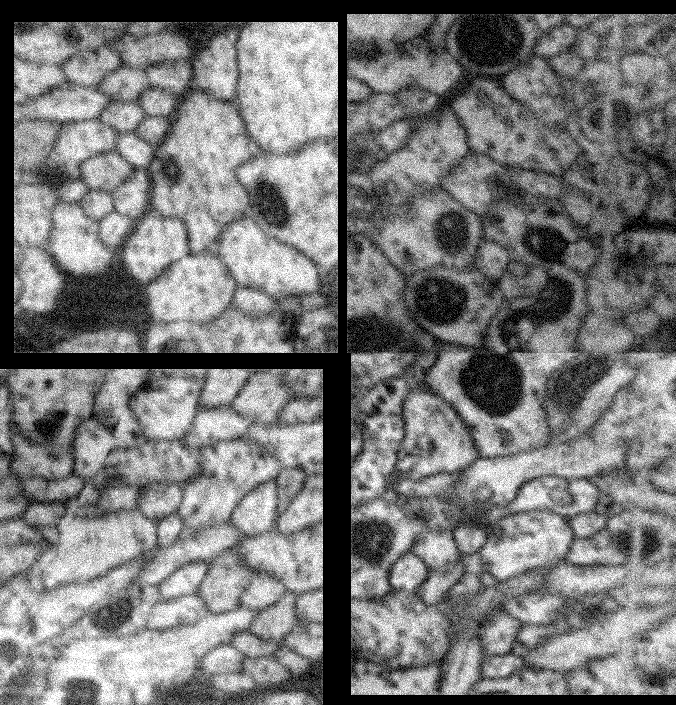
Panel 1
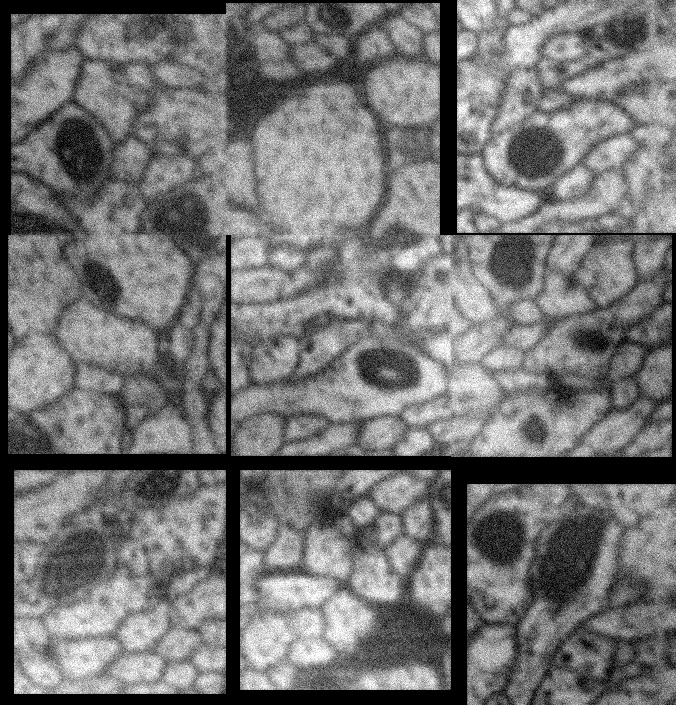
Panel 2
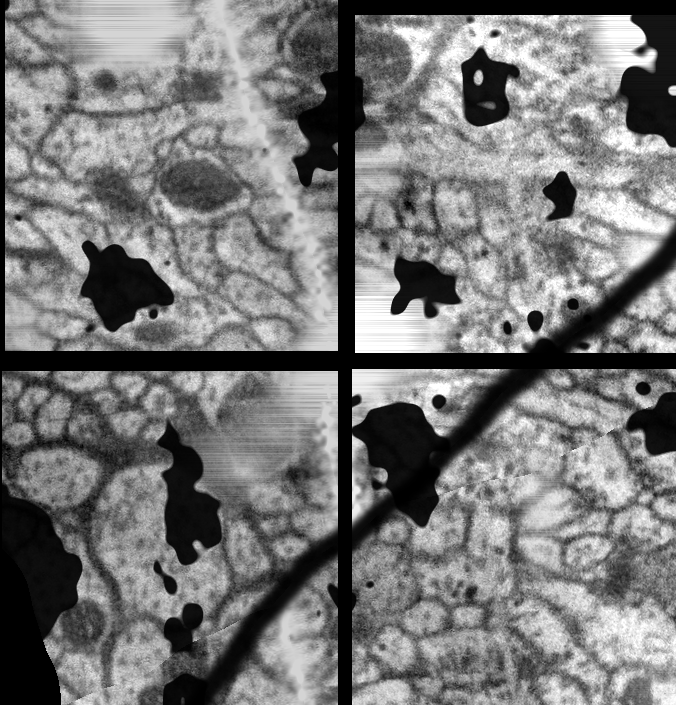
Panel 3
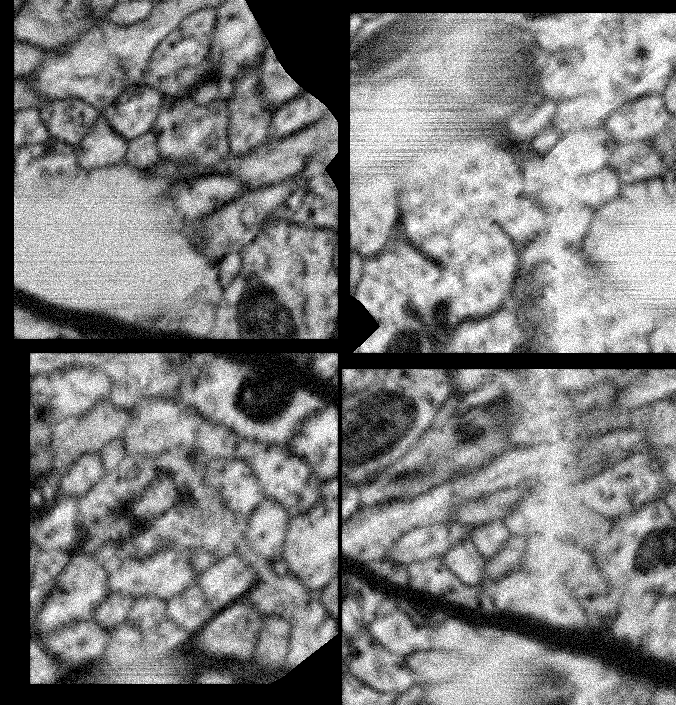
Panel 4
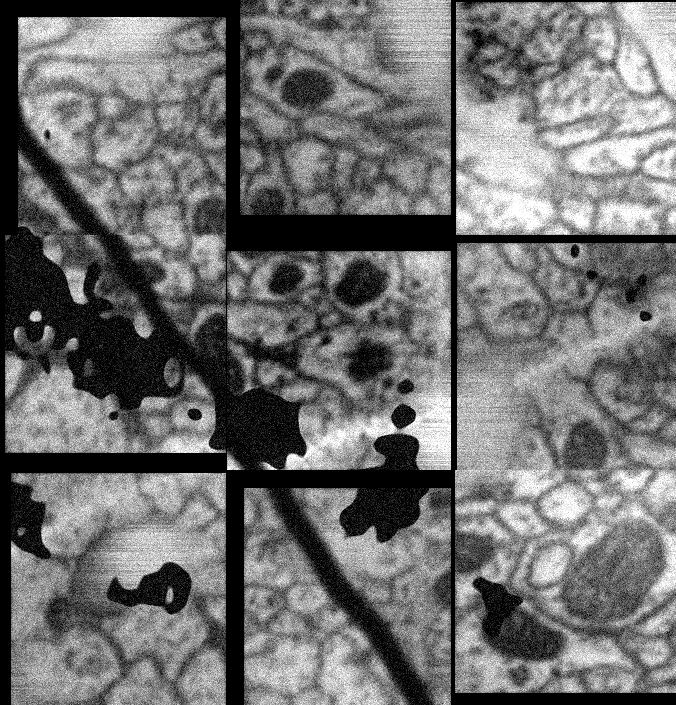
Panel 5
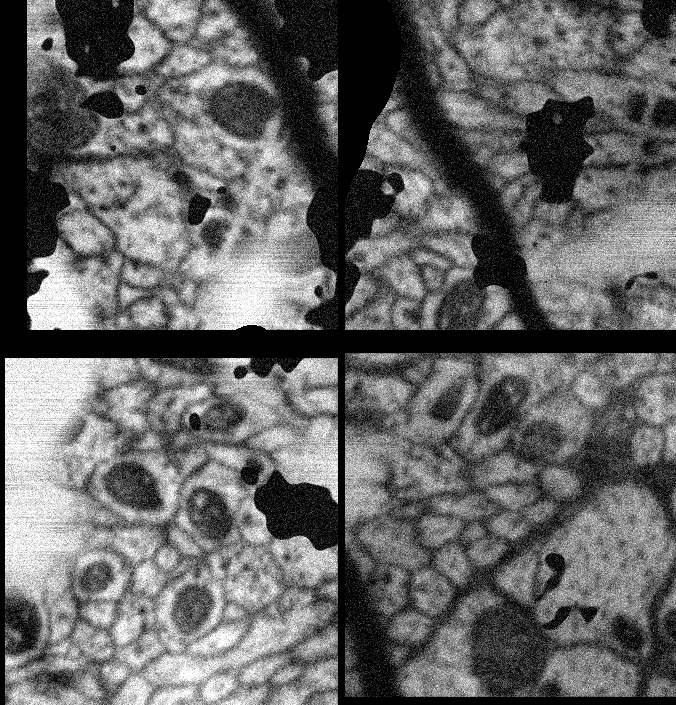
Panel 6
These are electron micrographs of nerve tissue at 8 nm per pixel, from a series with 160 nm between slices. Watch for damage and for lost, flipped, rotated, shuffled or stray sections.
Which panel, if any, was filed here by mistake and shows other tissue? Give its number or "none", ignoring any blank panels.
none

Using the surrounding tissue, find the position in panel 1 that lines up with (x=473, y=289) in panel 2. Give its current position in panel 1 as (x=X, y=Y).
(x=8, y=448)

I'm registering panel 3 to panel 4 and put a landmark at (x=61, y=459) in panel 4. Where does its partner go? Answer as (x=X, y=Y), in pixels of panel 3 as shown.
(x=396, y=596)

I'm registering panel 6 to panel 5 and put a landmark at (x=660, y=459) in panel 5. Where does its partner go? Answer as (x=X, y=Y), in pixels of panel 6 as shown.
(x=388, y=295)

